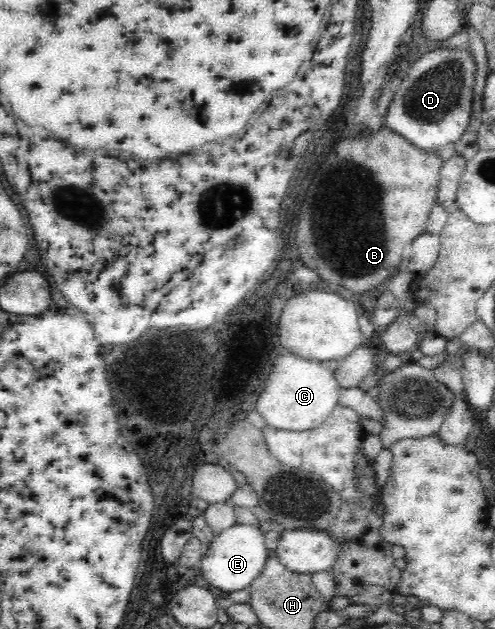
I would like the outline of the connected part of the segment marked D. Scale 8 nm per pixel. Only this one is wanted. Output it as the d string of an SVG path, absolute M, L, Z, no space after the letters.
M440 47L426 52L410 65L409 74L401 78L401 84L389 104L385 114L385 127L399 133L411 141L416 147L427 152L439 152L439 148L447 143L454 143L464 134L469 118L471 118L471 103L473 100L473 84L475 84L477 66L469 48L462 49Z

